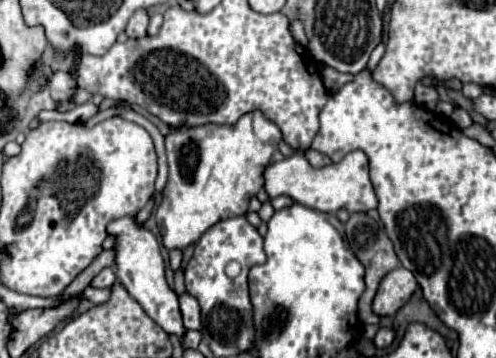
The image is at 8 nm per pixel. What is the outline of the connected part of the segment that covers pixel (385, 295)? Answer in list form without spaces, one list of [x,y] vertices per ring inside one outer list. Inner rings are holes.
[[[399,266],[391,270],[379,286],[379,292],[373,300],[373,312],[379,316],[393,316],[415,292],[417,280],[411,270]]]

